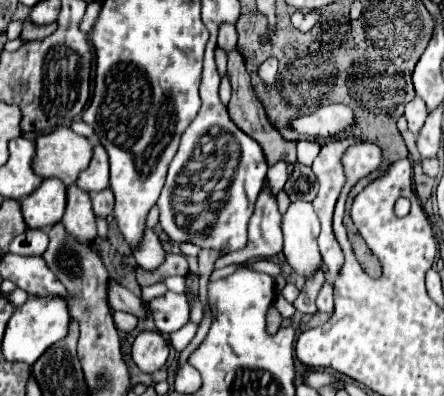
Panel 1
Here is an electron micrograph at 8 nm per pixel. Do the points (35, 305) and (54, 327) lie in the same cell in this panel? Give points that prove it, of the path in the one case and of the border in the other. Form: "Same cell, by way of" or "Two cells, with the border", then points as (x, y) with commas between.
Same cell, by way of (59, 322)

